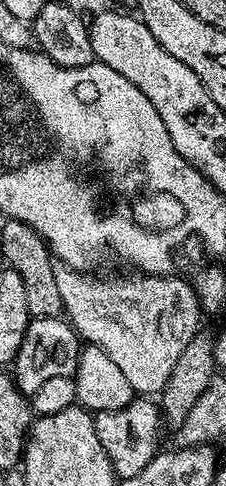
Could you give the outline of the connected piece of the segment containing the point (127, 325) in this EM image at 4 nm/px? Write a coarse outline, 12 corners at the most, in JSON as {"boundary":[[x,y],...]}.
{"boundary":[[56,268],[63,313],[136,394],[200,332],[192,282]]}

